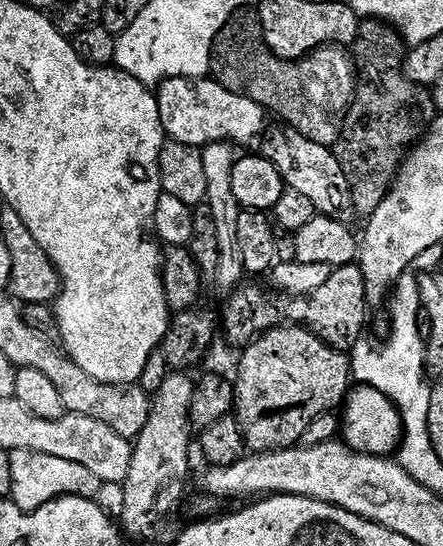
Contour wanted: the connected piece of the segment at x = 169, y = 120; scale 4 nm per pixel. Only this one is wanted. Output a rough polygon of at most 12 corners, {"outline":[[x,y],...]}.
{"outline":[[212,77],[164,79],[172,142],[204,149],[266,134],[267,112]]}

